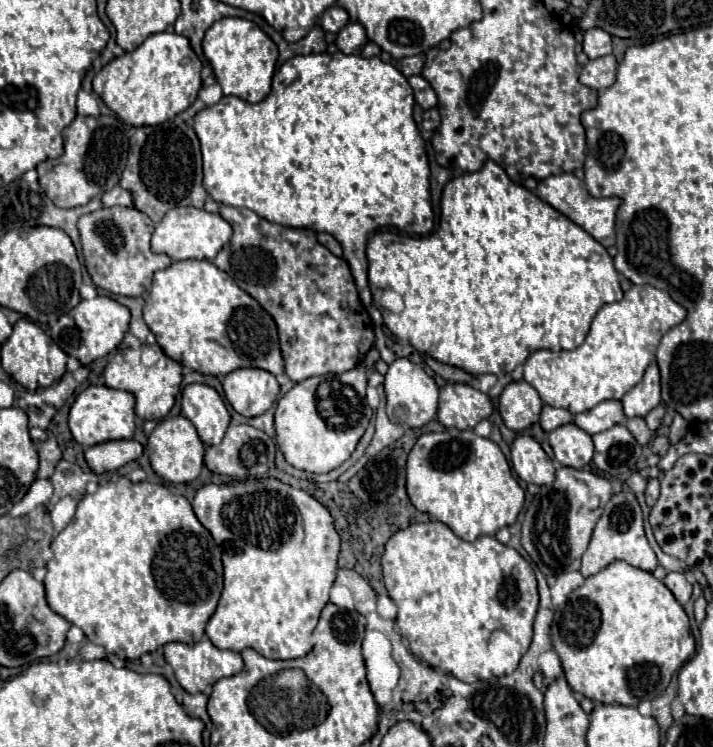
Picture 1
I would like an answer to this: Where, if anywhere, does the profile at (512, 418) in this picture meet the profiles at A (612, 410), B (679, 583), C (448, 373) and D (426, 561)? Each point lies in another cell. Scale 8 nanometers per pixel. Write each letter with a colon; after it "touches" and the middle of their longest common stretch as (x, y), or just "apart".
A: apart
B: apart
C: apart
D: apart

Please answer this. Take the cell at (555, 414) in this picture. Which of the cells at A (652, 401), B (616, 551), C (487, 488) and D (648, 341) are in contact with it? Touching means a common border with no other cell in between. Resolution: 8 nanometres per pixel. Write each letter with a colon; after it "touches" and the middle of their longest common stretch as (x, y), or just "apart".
A: apart
B: apart
C: apart
D: touches (559, 407)

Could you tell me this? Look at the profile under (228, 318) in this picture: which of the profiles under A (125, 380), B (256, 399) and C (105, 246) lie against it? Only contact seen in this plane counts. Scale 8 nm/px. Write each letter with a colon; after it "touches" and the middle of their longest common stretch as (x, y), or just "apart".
A: touches (167, 355)
B: touches (249, 367)
C: touches (158, 271)

